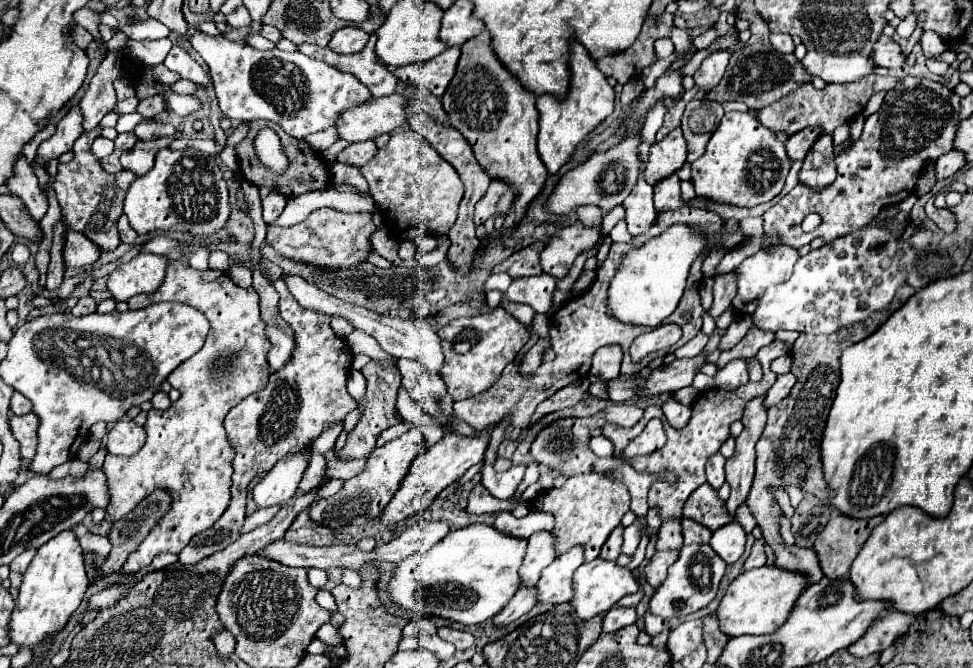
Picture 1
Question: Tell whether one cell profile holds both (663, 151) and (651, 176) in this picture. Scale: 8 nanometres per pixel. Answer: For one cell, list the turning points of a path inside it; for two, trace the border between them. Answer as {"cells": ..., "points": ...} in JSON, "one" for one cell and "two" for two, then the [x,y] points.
{"cells":"one","points":[[659,164]]}

